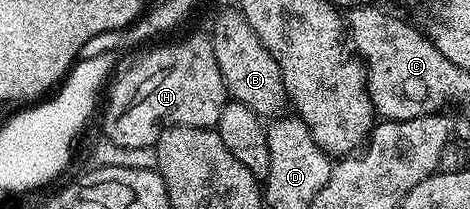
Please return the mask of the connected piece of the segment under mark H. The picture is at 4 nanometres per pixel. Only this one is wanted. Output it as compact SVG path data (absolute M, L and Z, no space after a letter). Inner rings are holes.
M206 33L191 34L180 42L147 50L131 59L121 70L122 68L116 73L117 78L112 79L107 111L103 114L102 133L109 140L113 140L113 144L121 144L124 148L145 148L154 146L161 132L170 126L218 127L221 108L229 101L229 95L221 76L221 68L217 68L213 44Z

